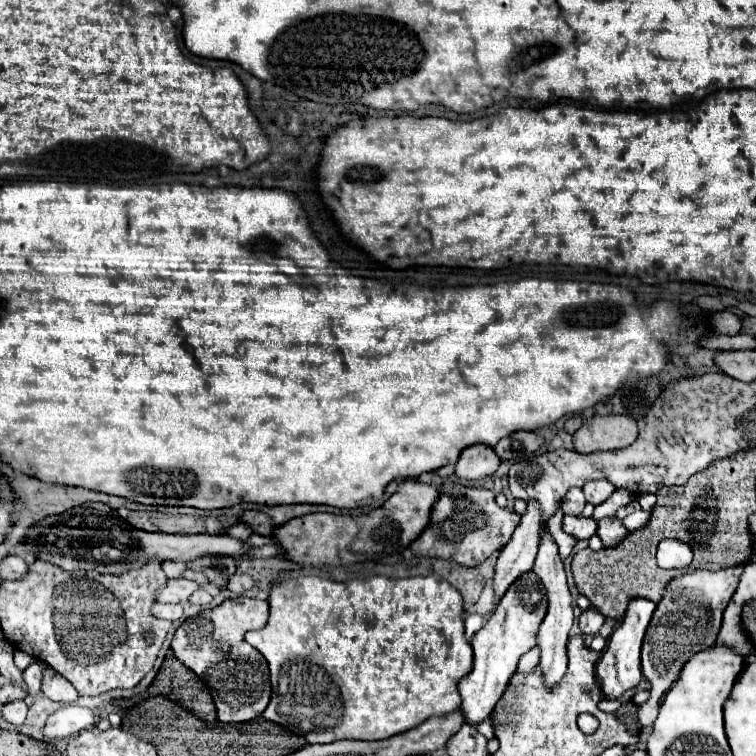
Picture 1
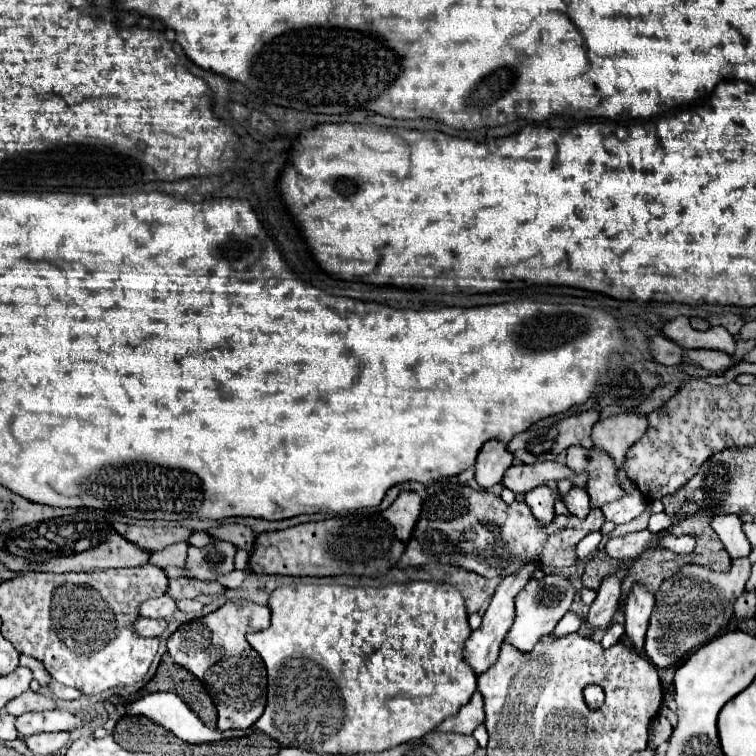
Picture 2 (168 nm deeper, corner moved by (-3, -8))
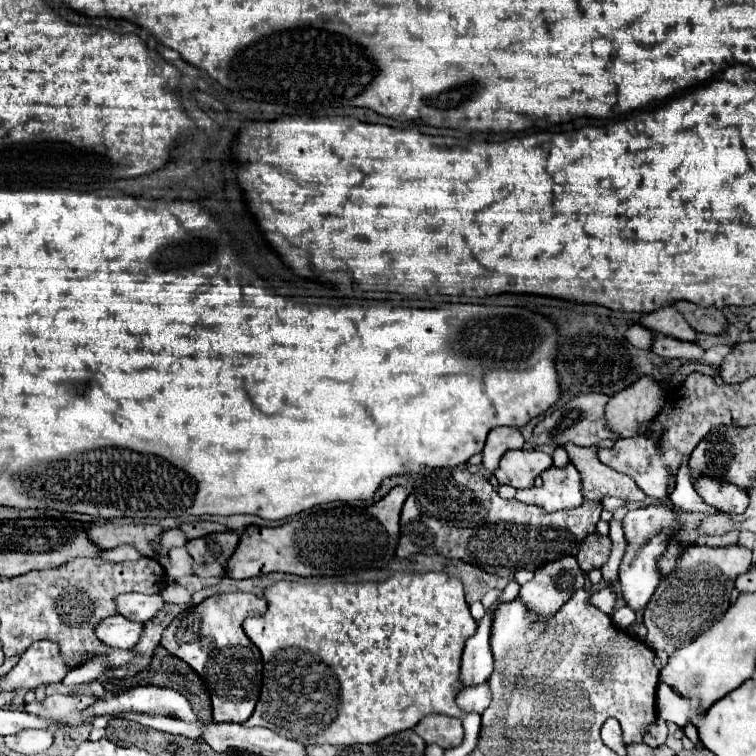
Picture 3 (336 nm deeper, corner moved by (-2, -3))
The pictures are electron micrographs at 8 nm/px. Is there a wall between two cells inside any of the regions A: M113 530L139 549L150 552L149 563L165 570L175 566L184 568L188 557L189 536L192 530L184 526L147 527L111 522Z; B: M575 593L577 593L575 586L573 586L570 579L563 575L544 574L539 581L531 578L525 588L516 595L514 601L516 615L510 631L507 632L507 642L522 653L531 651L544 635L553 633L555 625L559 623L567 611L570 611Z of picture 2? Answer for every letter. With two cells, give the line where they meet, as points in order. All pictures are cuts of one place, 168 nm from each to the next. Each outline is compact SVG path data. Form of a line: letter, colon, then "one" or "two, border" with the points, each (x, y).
A: two, border (185, 542), (180, 541), (150, 552)
B: one

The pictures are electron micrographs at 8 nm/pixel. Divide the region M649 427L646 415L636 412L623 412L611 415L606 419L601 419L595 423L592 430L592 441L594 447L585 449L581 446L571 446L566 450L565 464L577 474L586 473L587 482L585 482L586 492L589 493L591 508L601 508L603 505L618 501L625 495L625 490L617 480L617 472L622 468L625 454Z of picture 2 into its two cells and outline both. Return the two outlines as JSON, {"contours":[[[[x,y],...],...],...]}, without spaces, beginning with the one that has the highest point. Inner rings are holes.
{"contours":[[[[623,412],[595,423],[592,441],[595,447],[607,452],[617,468],[622,468],[625,454],[649,427],[646,415]]],[[[571,446],[566,454],[564,465],[577,474],[587,475],[584,489],[589,493],[591,508],[601,508],[624,497],[625,490],[617,480],[619,468],[607,452],[595,446],[591,449]]]]}

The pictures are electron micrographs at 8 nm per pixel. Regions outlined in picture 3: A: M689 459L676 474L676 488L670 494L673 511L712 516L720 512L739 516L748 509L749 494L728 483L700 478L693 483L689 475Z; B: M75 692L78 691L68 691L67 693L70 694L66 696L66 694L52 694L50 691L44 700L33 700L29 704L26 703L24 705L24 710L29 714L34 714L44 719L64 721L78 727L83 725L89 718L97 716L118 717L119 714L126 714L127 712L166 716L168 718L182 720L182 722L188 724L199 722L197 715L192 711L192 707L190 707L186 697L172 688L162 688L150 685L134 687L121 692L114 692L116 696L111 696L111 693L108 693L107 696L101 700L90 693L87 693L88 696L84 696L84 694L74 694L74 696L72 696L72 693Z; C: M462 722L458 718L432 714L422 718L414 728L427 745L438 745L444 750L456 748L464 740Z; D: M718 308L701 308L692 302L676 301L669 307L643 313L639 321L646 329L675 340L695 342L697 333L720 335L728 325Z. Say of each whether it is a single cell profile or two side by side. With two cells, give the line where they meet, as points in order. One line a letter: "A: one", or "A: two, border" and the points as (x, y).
A: two, border (693, 483), (695, 490), (720, 511)
B: two, border (97, 699), (79, 712), (76, 725)
C: one
D: two, border (670, 306), (684, 318), (697, 332)

